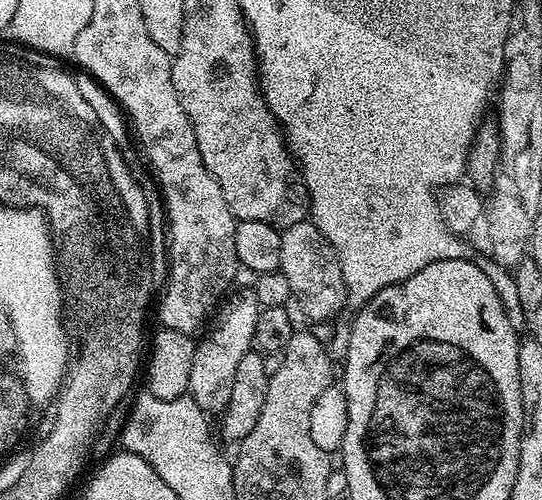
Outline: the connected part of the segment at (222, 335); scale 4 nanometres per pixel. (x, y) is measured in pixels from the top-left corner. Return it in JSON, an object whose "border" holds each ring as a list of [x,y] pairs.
{"border":[[[254,294],[239,295],[223,312],[218,312],[219,320],[210,324],[211,332],[195,344],[193,366],[189,368],[189,385],[187,390],[197,405],[208,413],[219,413],[225,405],[229,405],[229,397],[233,393],[233,373],[237,369],[241,357],[253,350],[257,317],[260,306]]]}

